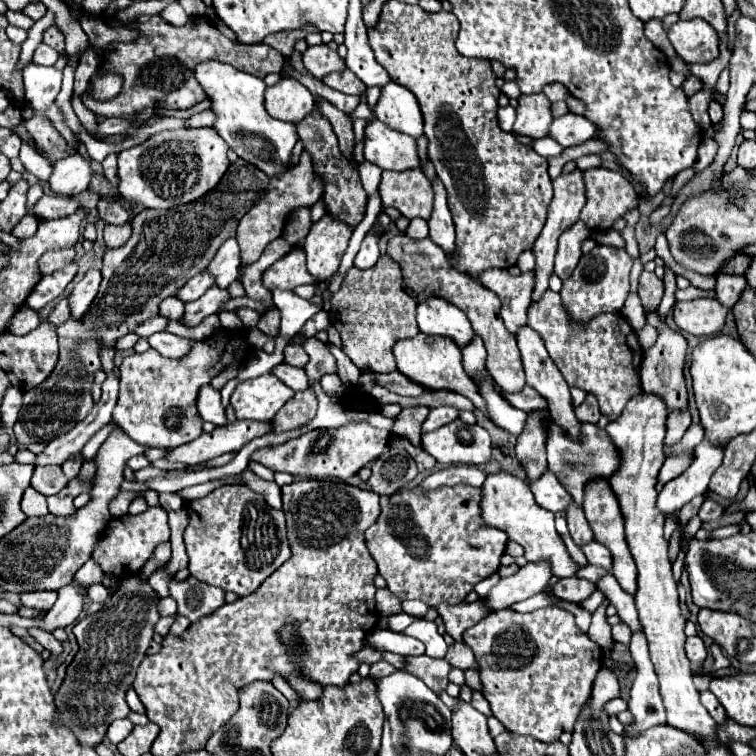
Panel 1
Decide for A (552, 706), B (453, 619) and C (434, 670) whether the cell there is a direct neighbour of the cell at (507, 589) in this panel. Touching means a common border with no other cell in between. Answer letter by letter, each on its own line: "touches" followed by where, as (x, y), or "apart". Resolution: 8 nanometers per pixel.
A: touches (500, 609)
B: touches (486, 606)
C: apart

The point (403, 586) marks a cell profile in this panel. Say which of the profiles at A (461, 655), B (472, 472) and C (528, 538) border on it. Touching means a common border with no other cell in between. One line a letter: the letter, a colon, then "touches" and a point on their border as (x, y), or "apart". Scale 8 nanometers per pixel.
A: apart
B: touches (447, 485)
C: touches (486, 521)

